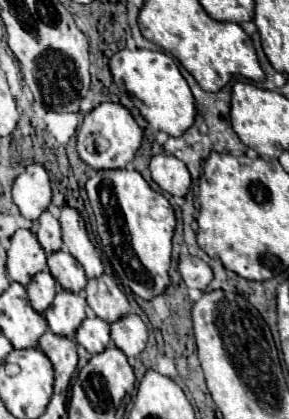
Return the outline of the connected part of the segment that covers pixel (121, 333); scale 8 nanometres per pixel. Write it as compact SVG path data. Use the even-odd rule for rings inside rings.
M131 314L127 320L119 320L111 326L111 340L127 358L137 356L145 350L147 326L137 314Z

